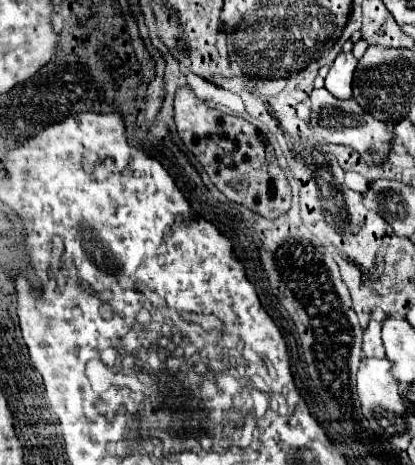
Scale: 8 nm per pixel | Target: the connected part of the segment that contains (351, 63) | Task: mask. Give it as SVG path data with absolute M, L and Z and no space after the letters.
M339 54L325 78L325 88L337 96L339 100L349 100L353 98L351 94L351 82L353 82L353 72L355 72L357 60L353 58L353 54Z

